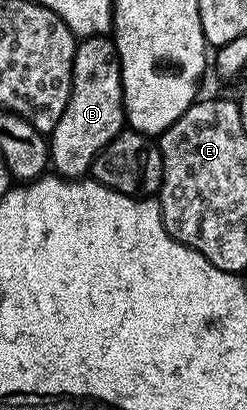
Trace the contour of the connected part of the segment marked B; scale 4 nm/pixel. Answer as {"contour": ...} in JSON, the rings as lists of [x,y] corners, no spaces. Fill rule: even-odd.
{"contour":[[[108,35],[85,37],[76,46],[72,68],[72,94],[66,103],[66,111],[62,111],[62,119],[58,119],[58,127],[54,127],[48,141],[51,168],[62,177],[83,178],[91,170],[92,160],[102,151],[102,147],[106,147],[106,143],[114,140],[119,133],[125,132],[125,129],[124,88],[115,40]]]}

